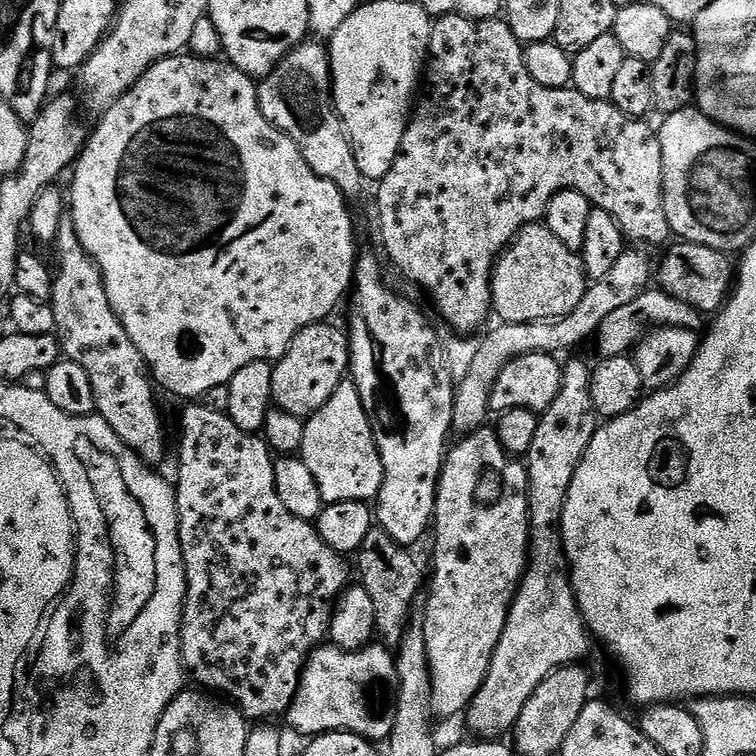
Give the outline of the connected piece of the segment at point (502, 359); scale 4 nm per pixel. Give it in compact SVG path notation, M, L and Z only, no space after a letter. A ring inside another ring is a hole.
M626 250L618 262L603 278L591 281L582 302L570 310L568 316L559 320L539 320L538 322L518 322L517 324L497 323L497 328L483 341L477 343L474 362L466 370L466 378L456 384L456 397L452 407L452 432L467 434L477 428L485 427L487 416L490 416L490 394L498 374L514 358L531 352L551 352L561 354L567 348L576 348L583 340L591 341L602 322L609 314L614 314L621 306L630 306L634 298L649 291L650 281L654 276L654 264L648 261L644 250ZM636 251L636 252L632 252ZM649 280L649 284L648 284Z

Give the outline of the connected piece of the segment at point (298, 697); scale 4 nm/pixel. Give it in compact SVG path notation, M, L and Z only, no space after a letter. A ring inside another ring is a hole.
M373 642L357 652L321 646L313 650L304 664L298 694L294 694L286 721L304 738L320 736L324 732L353 732L373 742L384 742L392 734L397 687L396 658L383 643Z

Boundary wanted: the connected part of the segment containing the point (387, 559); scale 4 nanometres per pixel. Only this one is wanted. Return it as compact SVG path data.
M376 526L370 534L366 534L366 542L362 542L358 553L360 559L359 583L370 594L370 602L374 602L374 618L379 639L385 645L396 646L408 633L408 625L414 619L412 603L420 592L420 568L411 556L409 549L398 544L386 534L383 528Z

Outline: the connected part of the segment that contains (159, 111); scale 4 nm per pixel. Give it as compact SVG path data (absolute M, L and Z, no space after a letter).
M191 54L167 56L166 59L159 60L157 64L150 66L150 70L146 70L146 74L142 74L140 81L122 99L114 102L114 106L110 106L108 111L99 117L99 120L100 125L96 129L94 127L91 129L84 149L80 151L80 155L74 165L74 171L71 173L71 176L73 176L72 213L70 213L70 219L74 230L78 234L78 242L90 254L92 261L100 267L100 273L106 286L106 298L110 298L110 306L114 310L114 314L118 314L118 318L122 322L126 334L130 334L130 342L134 342L134 346L138 346L138 350L142 354L145 364L148 366L153 381L161 389L164 387L166 391L173 392L176 396L203 398L210 390L227 386L234 378L234 374L238 374L238 370L242 370L242 366L250 366L250 362L262 362L263 360L275 362L280 360L286 354L290 342L300 331L310 327L311 324L319 324L327 321L331 317L328 315L339 306L340 299L347 292L349 295L350 289L354 284L356 257L358 255L358 247L356 248L356 228L352 225L351 214L348 213L348 208L350 208L349 201L344 199L342 190L338 190L338 186L334 186L334 182L330 182L326 178L318 178L318 174L314 174L314 170L310 170L306 158L302 158L302 154L295 142L286 134L279 132L265 118L260 109L258 84L253 77L248 76L242 70L238 70L224 58L205 58Z

